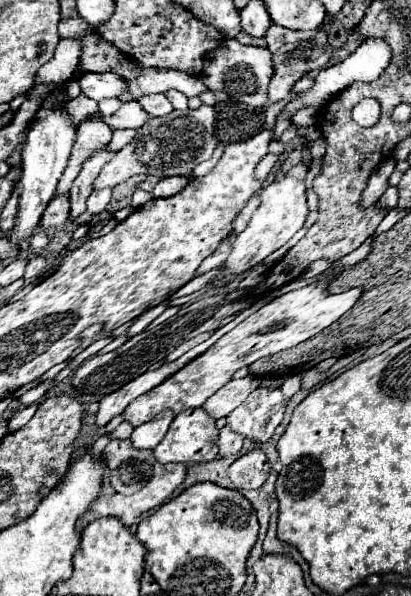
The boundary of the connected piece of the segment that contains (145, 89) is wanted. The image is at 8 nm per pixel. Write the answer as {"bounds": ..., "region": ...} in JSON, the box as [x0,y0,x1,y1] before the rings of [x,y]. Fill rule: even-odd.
{"bounds":[128,68,206,97],"region":[[[154,68],[143,69],[140,76],[129,82],[128,88],[134,97],[168,89],[180,89],[186,97],[198,97],[206,91],[206,85],[200,77],[192,77],[182,71]]]}

